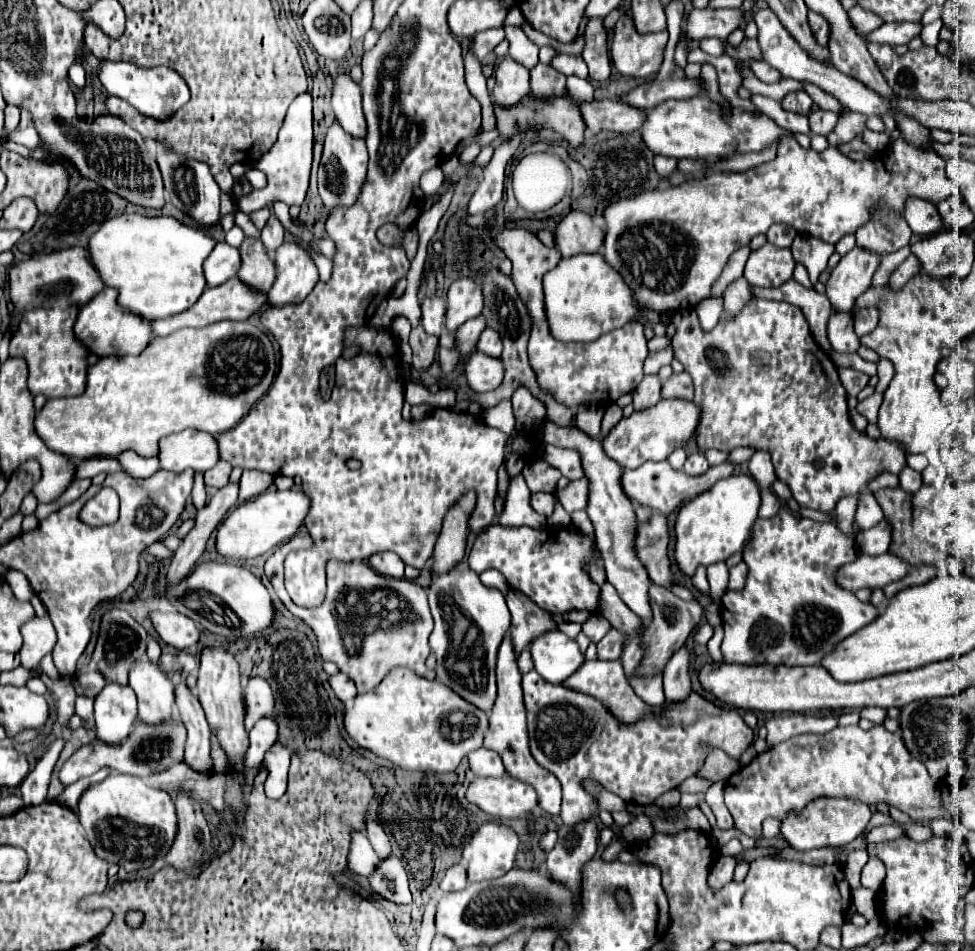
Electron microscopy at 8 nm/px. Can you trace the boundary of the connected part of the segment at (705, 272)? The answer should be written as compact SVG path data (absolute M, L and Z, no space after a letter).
M786 135L778 141L776 157L772 161L744 173L708 173L704 177L688 179L678 187L668 187L668 191L644 191L632 199L608 205L604 211L608 223L604 257L624 275L640 305L658 313L692 309L710 295L710 287L728 263L728 257L740 247L748 245L752 237L760 233L764 235L770 225L786 223L798 233L810 233L812 237L836 245L844 235L856 233L858 227L872 221L872 209L890 209L902 215L906 199L922 199L922 177L930 179L924 183L924 199L930 203L940 203L958 189L956 183L946 175L944 157L932 149L918 149L904 139L894 139L890 143L890 159L878 155L854 161L838 147L828 147L826 151L818 153L814 149L802 149L792 135Z

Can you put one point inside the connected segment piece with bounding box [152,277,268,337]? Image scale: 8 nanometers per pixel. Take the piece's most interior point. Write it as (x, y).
(234, 300)

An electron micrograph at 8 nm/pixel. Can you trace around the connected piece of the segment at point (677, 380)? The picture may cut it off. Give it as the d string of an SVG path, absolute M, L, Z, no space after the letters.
M680 373L680 375L672 375L664 385L662 385L662 397L664 399L686 399L690 401L694 393L692 381L688 373Z

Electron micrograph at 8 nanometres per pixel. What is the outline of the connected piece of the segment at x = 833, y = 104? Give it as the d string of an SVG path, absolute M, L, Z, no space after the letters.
M804 83L804 91L812 97L814 103L820 105L820 109L826 109L826 111L834 111L836 115L842 113L842 105L838 105L838 101L834 101L834 97L830 97L826 91L818 89L816 85L810 85L810 83Z

